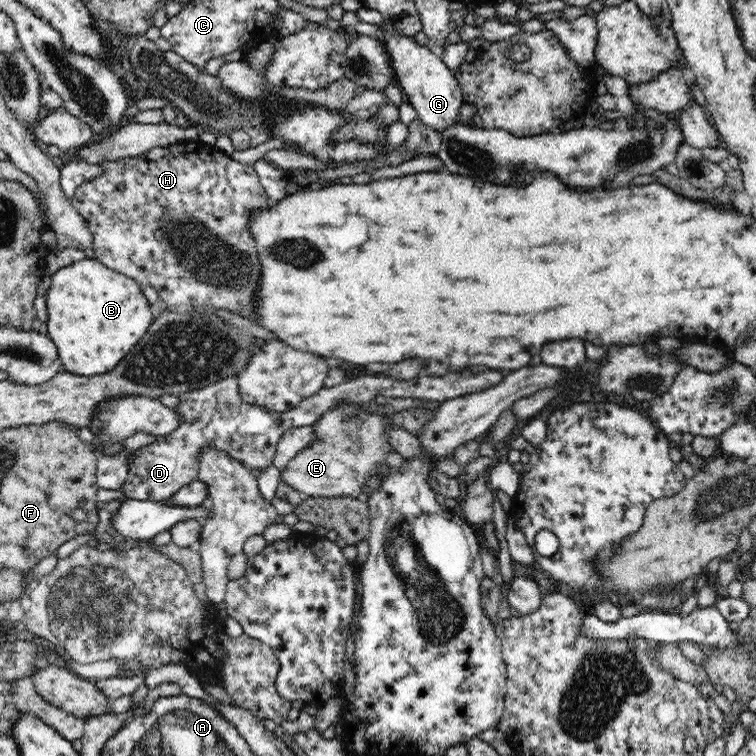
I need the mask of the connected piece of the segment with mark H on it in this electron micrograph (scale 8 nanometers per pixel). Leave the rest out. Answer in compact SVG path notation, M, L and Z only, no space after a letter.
M200 140L181 141L168 145L165 149L153 149L148 153L134 158L120 158L120 160L104 160L100 164L101 173L92 180L81 182L70 200L78 214L84 218L90 233L92 233L92 248L94 258L98 259L104 266L120 272L136 281L139 285L149 284L153 286L158 298L161 298L167 306L174 308L203 309L213 307L214 309L227 310L232 314L238 314L242 318L254 320L254 304L256 304L256 292L260 288L258 280L262 276L262 264L258 256L258 245L256 239L250 233L249 223L252 212L262 212L269 206L269 198L265 188L260 184L258 173L252 163L242 163L233 160L218 148L205 144Z

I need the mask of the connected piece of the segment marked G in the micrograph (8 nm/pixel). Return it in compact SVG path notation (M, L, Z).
M362 6L355 13L364 22L376 25L384 23L388 26L386 38L382 42L387 47L392 59L395 79L404 90L406 102L416 109L417 119L438 132L444 132L446 128L452 128L454 124L460 123L459 108L464 104L463 93L458 79L452 74L452 70L448 69L441 57L431 52L430 48L425 45L418 44L413 37L396 31L393 26L394 19L384 18L382 13L377 10Z

